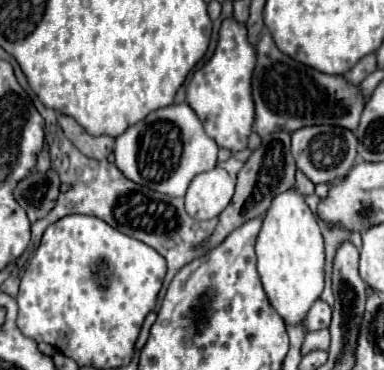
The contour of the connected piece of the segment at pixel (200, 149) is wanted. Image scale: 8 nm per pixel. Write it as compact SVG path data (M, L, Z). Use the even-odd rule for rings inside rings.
M187 103L169 105L149 113L115 139L115 165L137 185L169 197L185 197L191 179L217 165L217 145L211 141L199 117Z

